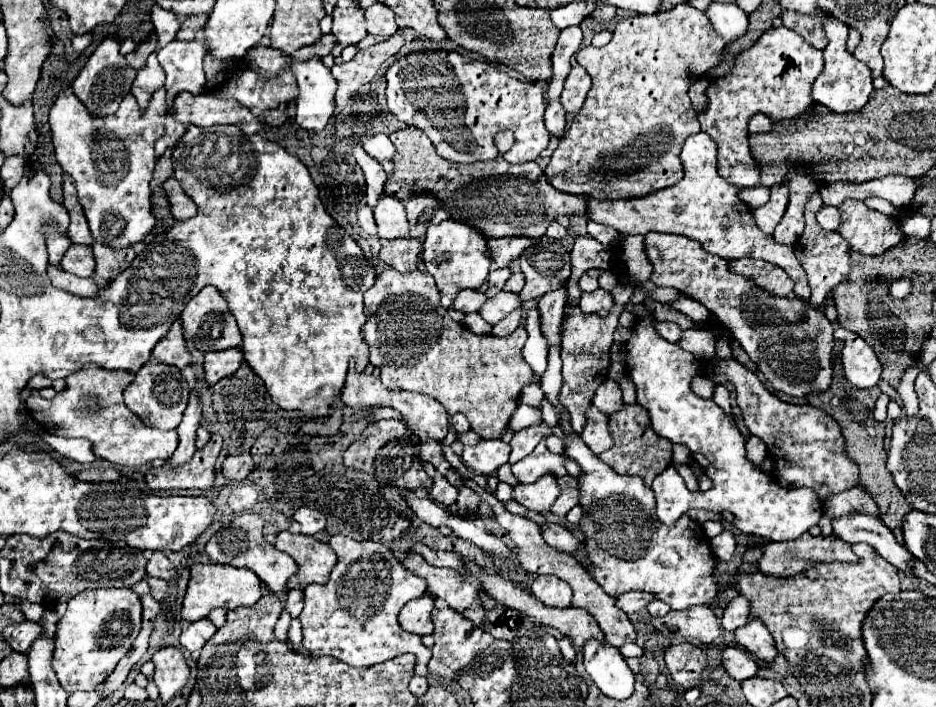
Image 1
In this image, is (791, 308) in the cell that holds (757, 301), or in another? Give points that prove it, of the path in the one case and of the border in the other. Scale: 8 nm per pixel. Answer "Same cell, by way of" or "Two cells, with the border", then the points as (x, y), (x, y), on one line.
Same cell, by way of (774, 305)

